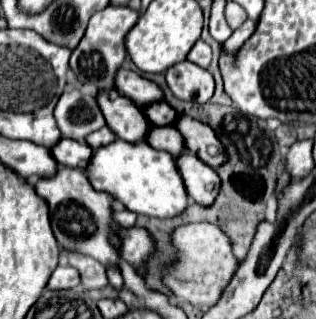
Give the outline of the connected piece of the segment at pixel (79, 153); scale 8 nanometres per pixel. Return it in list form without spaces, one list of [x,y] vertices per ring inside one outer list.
[[[60,138],[58,144],[52,146],[52,156],[58,164],[70,168],[84,168],[88,164],[88,158],[92,156],[92,148],[88,144],[72,142],[72,138]]]

